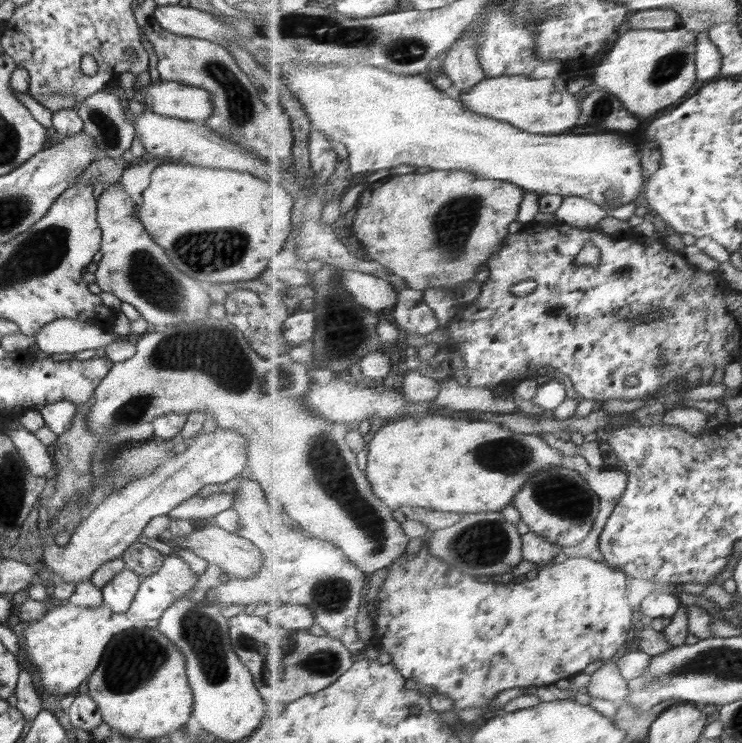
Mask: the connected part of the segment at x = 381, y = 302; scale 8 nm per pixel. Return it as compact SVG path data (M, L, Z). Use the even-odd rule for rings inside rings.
M347 270L341 274L341 282L356 296L358 303L374 312L395 308L398 292L394 286L378 276Z

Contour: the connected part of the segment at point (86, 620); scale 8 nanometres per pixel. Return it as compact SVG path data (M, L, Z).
M64 601L26 630L26 652L40 675L43 688L50 694L75 694L76 688L100 665L106 646L115 635L113 612L104 603L98 608L82 608Z

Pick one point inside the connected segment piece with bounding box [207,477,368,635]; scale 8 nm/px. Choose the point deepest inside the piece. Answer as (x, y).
(296, 570)

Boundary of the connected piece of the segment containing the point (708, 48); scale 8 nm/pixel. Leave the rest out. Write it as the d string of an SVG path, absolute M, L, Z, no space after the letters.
M710 31L698 33L698 76L700 80L714 80L722 72L724 55L717 44L710 38Z

